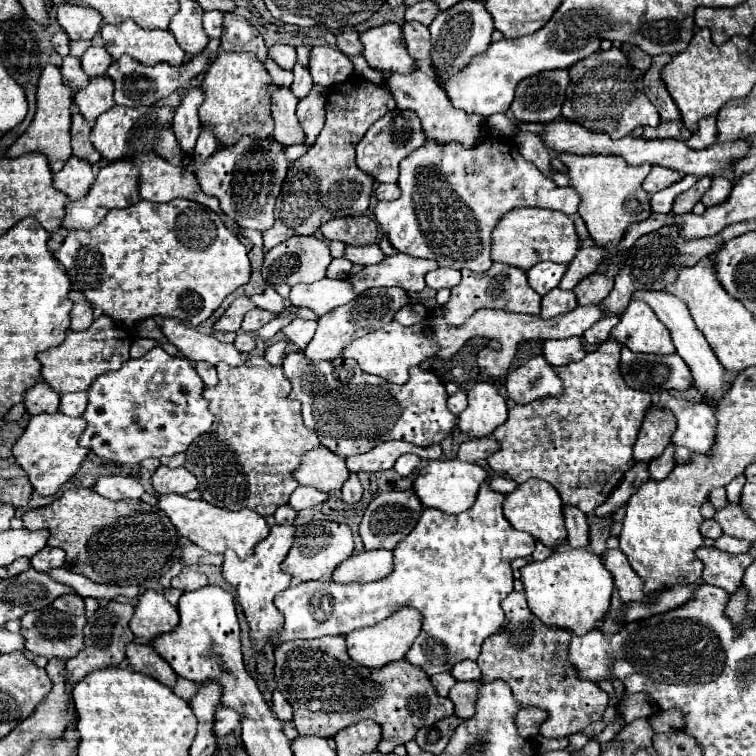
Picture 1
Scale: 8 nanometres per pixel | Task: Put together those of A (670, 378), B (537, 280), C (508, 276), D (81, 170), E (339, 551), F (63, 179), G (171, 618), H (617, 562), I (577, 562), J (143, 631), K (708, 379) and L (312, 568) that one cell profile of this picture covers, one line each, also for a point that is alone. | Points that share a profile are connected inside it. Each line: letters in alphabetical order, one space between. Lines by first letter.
A
B
C
D F
E L
G J
H
I
K

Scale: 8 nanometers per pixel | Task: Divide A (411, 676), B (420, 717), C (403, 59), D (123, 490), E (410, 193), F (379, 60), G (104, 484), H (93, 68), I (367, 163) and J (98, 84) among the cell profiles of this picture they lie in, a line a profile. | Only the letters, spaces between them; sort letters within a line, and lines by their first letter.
A B
C F
D G
E
H
I
J

